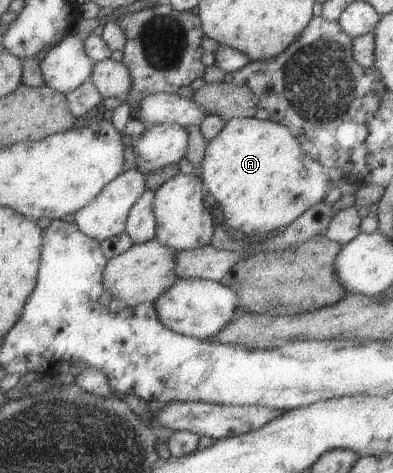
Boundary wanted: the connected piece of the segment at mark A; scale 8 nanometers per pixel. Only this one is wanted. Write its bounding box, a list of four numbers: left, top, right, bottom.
[198,117,330,237]

